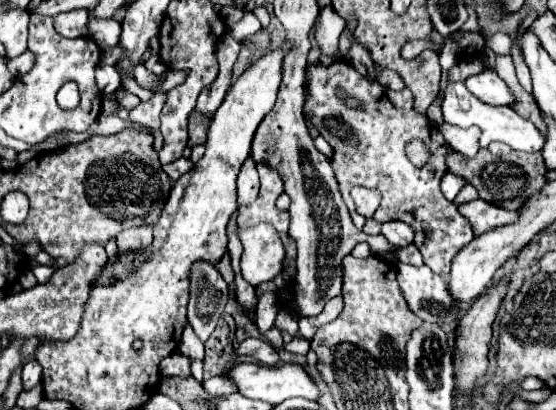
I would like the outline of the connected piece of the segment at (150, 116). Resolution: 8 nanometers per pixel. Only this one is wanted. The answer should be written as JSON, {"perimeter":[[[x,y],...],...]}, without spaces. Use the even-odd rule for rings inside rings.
{"perimeter":[[[157,92],[149,102],[141,102],[137,108],[131,110],[131,122],[137,122],[137,124],[143,124],[143,126],[149,126],[153,133],[153,148],[159,151],[161,148],[161,136],[159,136],[159,114],[165,106],[165,98],[167,98],[167,92]]]}

